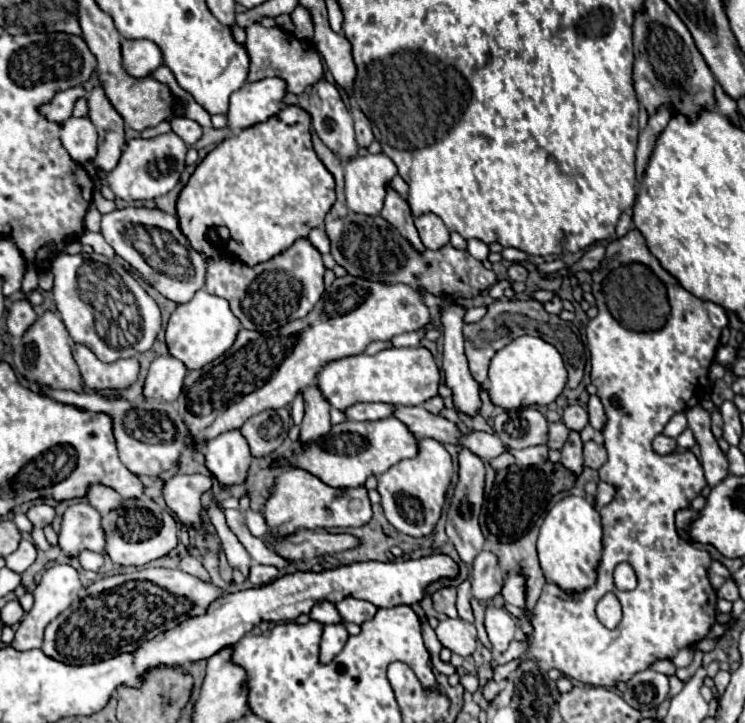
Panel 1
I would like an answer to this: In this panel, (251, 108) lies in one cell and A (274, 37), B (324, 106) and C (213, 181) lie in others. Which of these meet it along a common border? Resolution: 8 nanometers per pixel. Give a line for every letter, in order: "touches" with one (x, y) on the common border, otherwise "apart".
A: touches (271, 76)
B: apart
C: touches (259, 122)

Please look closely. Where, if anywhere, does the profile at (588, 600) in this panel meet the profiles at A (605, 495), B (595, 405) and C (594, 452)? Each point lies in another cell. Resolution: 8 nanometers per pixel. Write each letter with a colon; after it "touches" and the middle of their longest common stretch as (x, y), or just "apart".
A: touches (613, 494)
B: touches (604, 411)
C: touches (606, 453)

